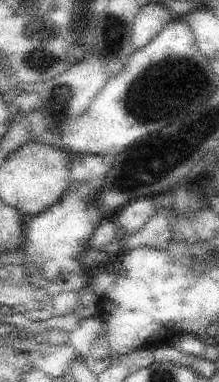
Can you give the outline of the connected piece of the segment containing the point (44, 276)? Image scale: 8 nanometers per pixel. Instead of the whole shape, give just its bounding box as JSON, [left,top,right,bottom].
[23,153,110,296]

